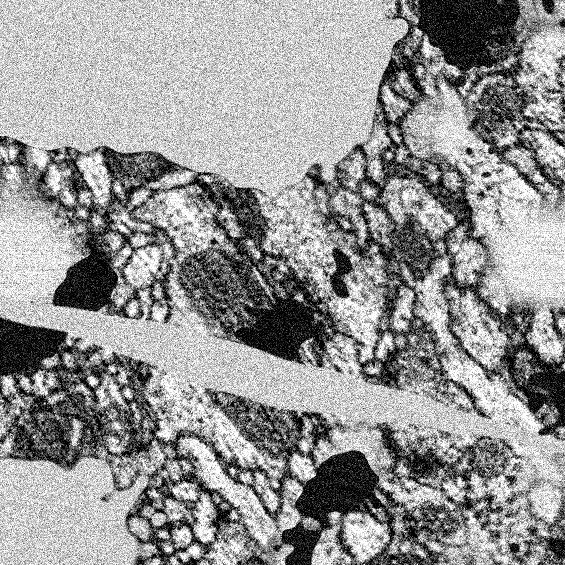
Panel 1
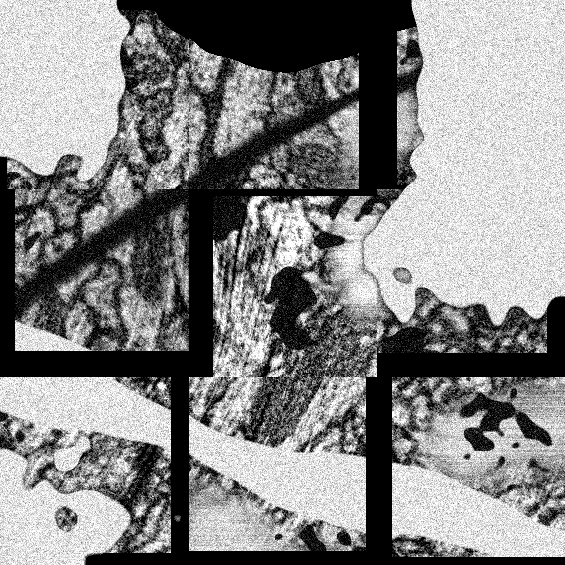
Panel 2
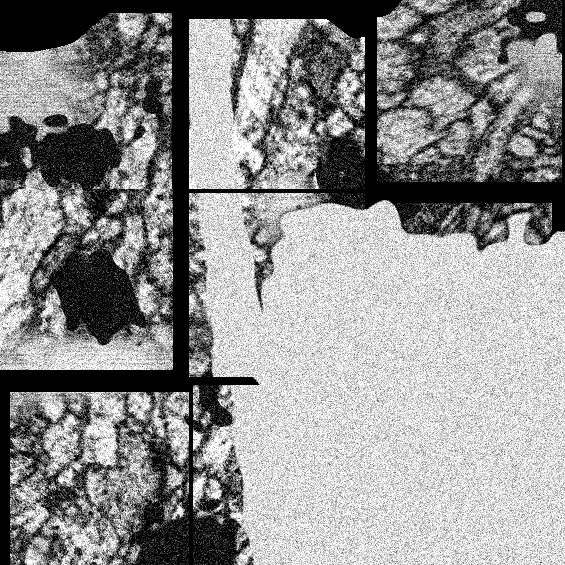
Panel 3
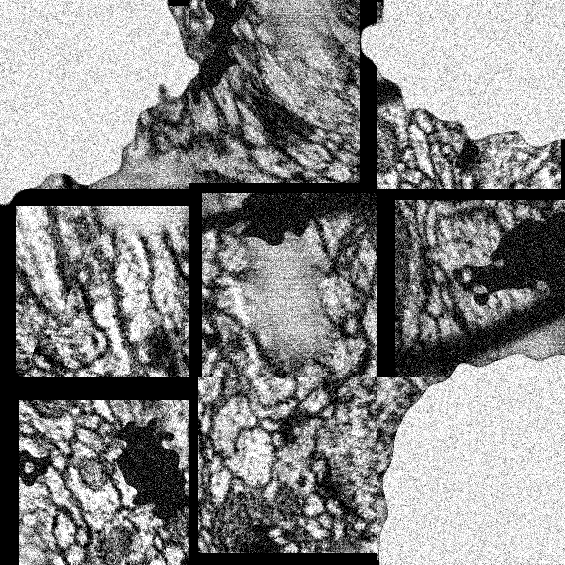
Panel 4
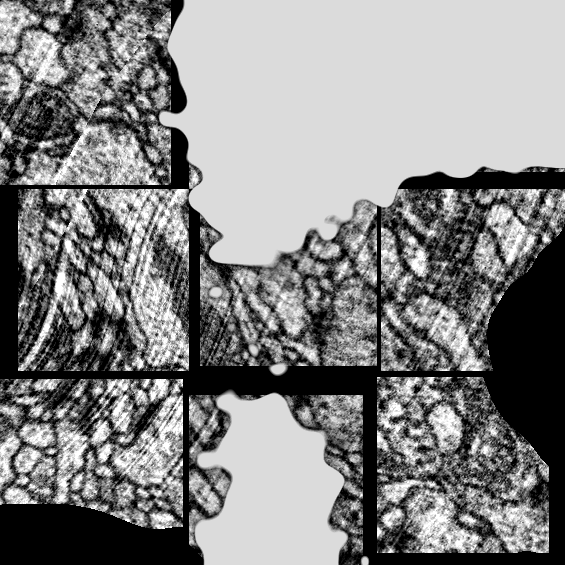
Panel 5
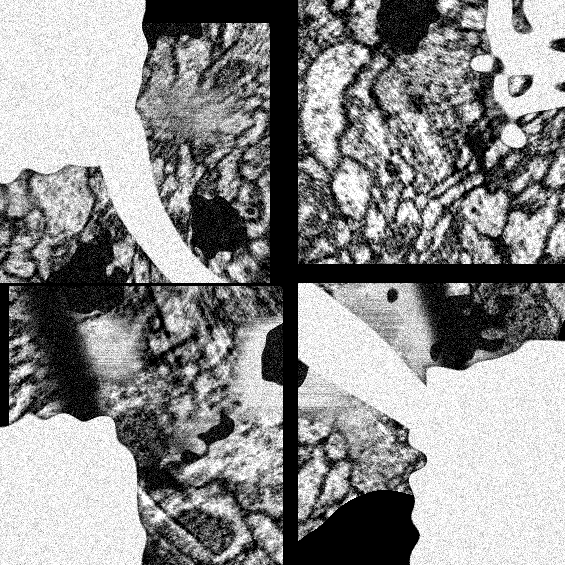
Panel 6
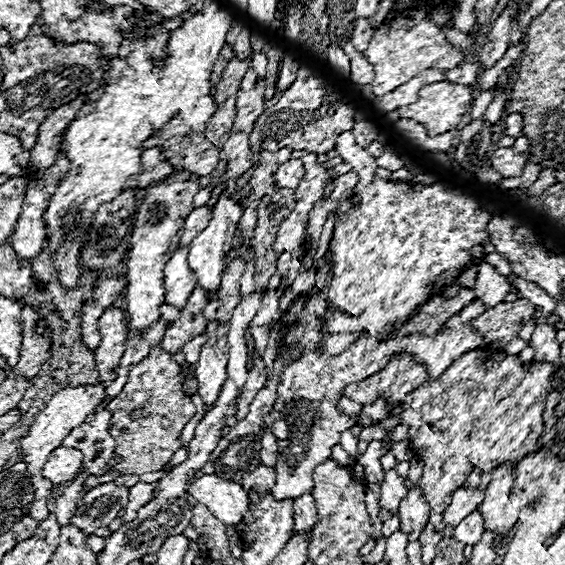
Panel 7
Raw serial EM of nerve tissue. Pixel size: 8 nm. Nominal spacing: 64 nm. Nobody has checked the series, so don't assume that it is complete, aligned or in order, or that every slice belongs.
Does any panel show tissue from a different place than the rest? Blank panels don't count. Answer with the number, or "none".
none

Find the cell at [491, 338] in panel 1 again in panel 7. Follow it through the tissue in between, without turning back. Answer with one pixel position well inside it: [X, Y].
[65, 413]

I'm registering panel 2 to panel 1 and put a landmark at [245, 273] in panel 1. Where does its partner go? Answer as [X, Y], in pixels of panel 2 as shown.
[328, 325]

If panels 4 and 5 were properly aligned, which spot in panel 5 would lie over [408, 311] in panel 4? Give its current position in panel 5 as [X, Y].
[23, 229]

